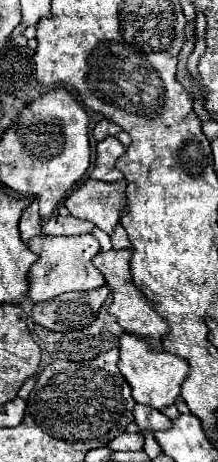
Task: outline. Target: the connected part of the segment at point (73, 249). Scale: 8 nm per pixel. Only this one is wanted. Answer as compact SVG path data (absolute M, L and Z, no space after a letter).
M92 234L82 236L34 236L28 242L28 248L38 254L38 260L28 270L28 298L38 304L52 300L64 292L74 290L94 290L104 284L104 276L92 264L92 258L100 252L98 240Z

